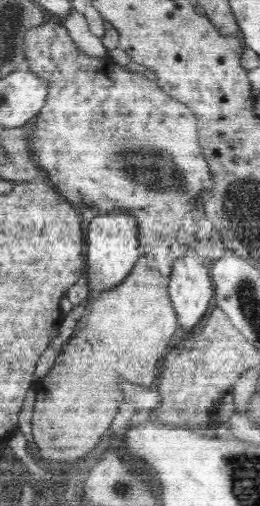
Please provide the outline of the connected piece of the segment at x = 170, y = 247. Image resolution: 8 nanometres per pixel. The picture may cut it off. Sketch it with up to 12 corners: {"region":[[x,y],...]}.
{"region":[[48,16],[31,152],[167,279],[215,184],[193,111]]}

